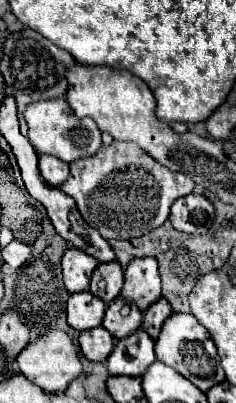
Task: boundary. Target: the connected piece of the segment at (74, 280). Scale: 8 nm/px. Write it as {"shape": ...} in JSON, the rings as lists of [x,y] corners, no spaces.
{"shape":[[[66,249],[62,255],[62,273],[64,273],[64,285],[70,293],[88,291],[92,271],[98,267],[98,261],[88,257],[88,253],[80,249]]]}

